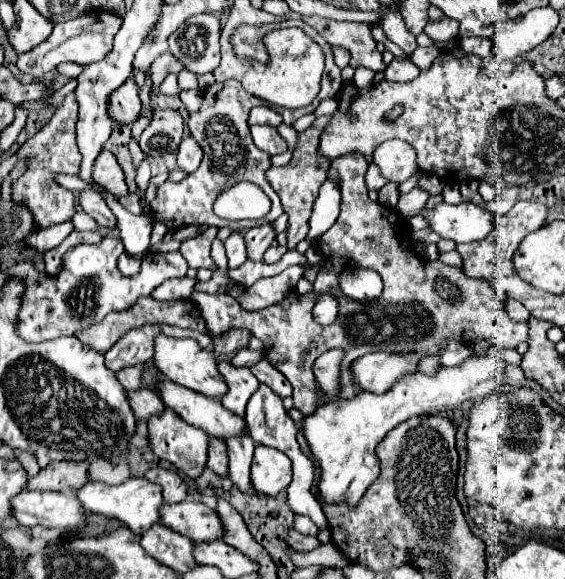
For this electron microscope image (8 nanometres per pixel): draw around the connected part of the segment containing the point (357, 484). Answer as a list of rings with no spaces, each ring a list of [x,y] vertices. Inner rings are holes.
[[[471,356],[461,366],[443,366],[435,376],[405,376],[385,394],[361,392],[351,400],[337,400],[333,404],[321,406],[315,414],[303,418],[299,428],[321,468],[321,476],[317,482],[319,500],[327,504],[355,506],[361,500],[363,492],[379,476],[379,458],[375,454],[375,448],[389,430],[411,416],[439,414],[441,410],[455,408],[465,400],[481,400],[483,396],[489,396],[503,384],[503,368],[505,362],[493,356]]]

